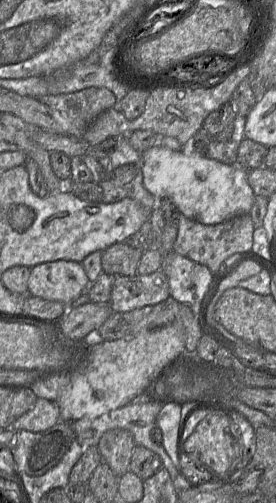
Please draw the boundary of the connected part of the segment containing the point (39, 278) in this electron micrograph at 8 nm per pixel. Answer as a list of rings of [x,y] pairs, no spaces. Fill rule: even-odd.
[[[45,262],[31,268],[28,295],[69,306],[85,293],[90,284],[79,262]]]

